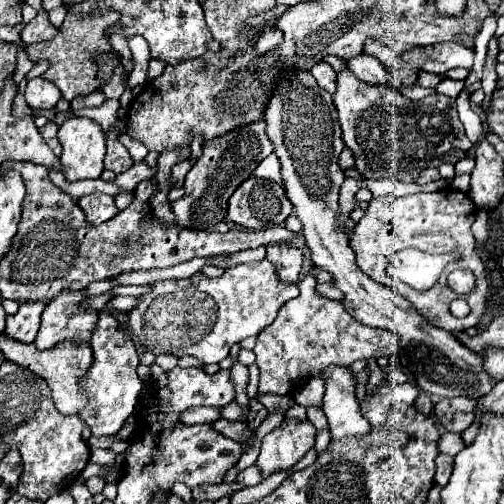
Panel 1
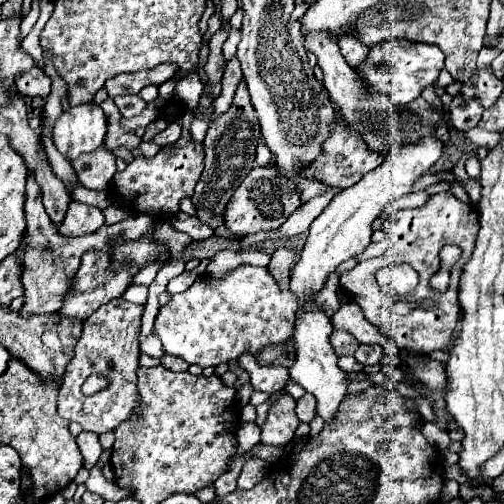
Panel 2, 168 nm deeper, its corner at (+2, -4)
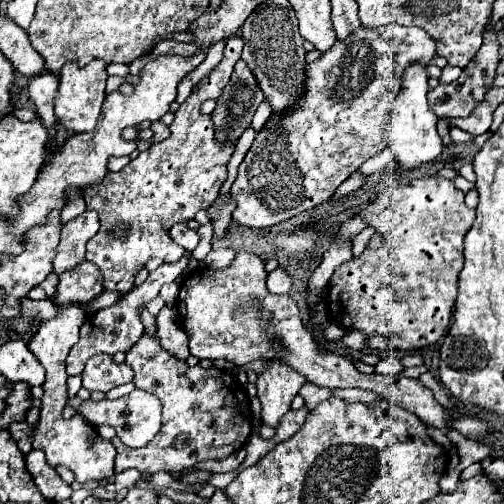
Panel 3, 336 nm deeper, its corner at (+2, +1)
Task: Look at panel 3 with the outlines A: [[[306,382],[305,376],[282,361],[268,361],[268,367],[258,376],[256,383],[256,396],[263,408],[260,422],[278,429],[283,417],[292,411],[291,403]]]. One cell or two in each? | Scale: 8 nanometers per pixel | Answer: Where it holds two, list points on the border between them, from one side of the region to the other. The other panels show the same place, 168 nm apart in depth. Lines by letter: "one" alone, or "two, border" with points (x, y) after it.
A: one

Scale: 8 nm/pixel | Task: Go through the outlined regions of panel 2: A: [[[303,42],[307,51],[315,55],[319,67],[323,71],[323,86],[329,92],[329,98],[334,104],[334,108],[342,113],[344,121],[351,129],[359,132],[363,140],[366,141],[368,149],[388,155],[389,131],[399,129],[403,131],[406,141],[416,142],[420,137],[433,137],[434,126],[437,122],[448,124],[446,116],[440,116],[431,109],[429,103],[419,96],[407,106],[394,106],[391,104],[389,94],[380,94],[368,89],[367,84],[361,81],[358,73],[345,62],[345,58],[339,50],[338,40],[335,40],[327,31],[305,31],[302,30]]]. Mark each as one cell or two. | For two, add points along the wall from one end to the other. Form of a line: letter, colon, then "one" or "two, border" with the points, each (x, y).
A: one

